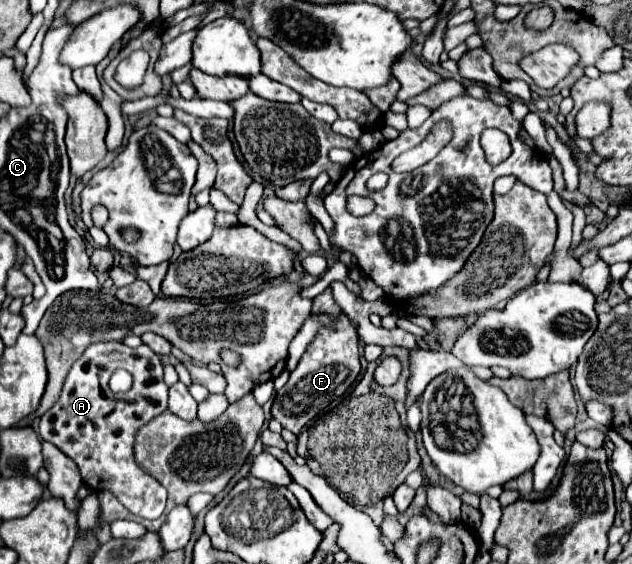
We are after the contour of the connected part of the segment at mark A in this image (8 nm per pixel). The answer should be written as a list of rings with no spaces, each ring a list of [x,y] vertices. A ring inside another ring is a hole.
[[[97,342],[97,344],[91,344],[83,352],[83,356],[71,366],[67,380],[63,384],[59,402],[41,416],[39,436],[41,440],[55,444],[59,450],[63,450],[63,454],[67,454],[75,462],[75,466],[79,466],[79,474],[83,476],[83,482],[87,488],[95,492],[107,490],[115,494],[129,512],[147,520],[155,520],[165,510],[167,492],[153,476],[145,474],[137,466],[133,458],[133,436],[143,424],[147,424],[151,418],[161,414],[165,408],[167,408],[167,384],[163,382],[163,364],[155,352],[151,352],[143,344],[139,348],[127,348],[121,342]],[[119,368],[127,370],[133,376],[131,390],[123,394],[115,394],[109,390],[109,378]]]

